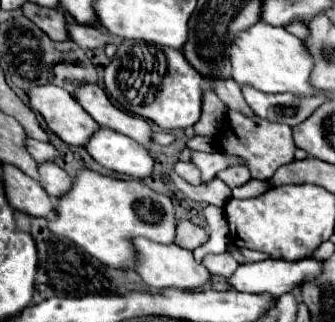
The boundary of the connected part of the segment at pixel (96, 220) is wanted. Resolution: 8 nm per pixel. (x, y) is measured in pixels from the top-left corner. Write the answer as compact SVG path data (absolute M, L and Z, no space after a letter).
M88 169L74 179L72 189L58 199L56 219L48 221L52 233L74 241L92 257L114 269L130 269L136 263L132 241L136 237L172 245L176 237L176 215L172 201L146 187L142 181L118 181Z

